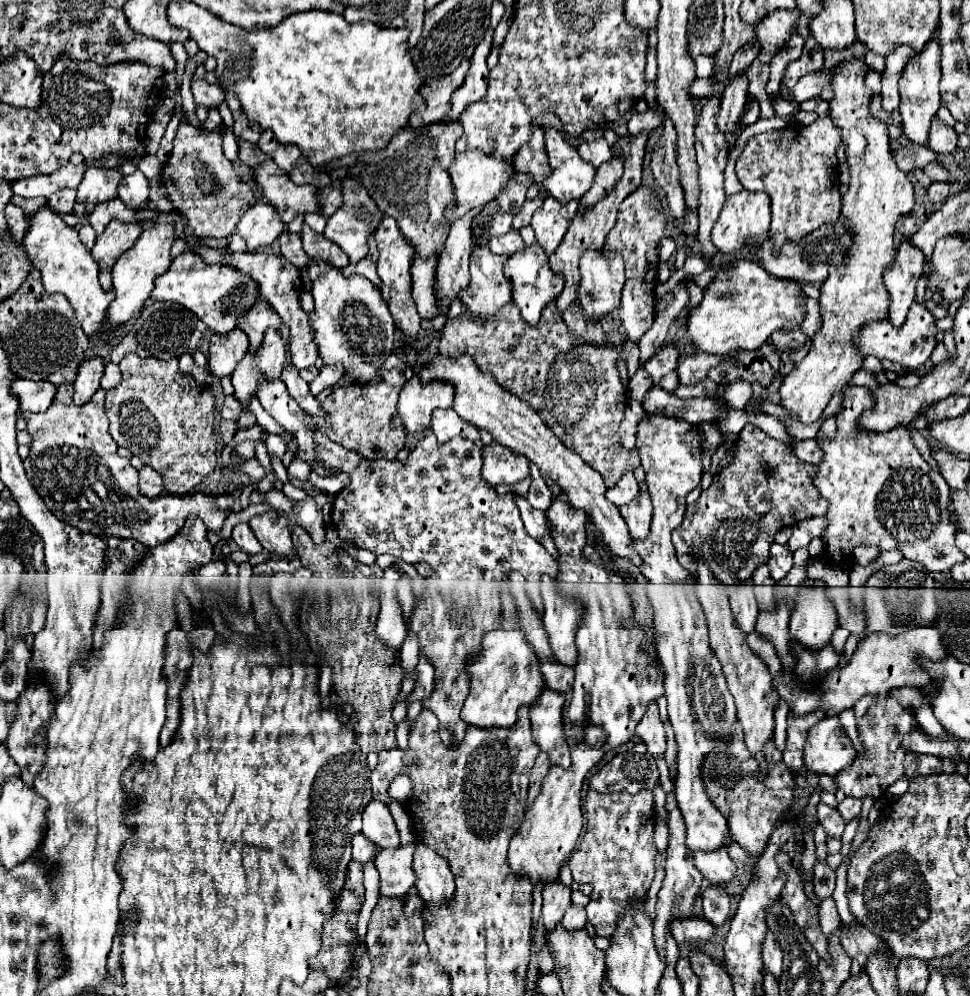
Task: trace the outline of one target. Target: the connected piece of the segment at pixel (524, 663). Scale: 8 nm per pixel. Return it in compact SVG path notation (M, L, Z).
M520 629L516 631L490 631L484 635L482 651L468 657L470 671L470 695L466 697L462 719L468 725L478 727L512 727L516 723L516 711L520 705L532 705L546 689L546 681L540 673L540 659Z

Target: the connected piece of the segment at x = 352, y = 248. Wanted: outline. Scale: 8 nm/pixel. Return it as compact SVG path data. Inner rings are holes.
M352 177L344 179L342 193L344 193L344 205L332 217L328 217L324 237L330 241L336 241L342 247L342 251L348 255L350 263L354 263L354 261L368 257L368 237L372 235L374 227L378 227L382 213L358 179L352 179Z

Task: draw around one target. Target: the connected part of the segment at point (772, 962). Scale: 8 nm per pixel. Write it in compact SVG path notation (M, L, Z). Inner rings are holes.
M766 933L762 945L762 959L764 959L764 967L778 979L782 973L782 949L772 933Z

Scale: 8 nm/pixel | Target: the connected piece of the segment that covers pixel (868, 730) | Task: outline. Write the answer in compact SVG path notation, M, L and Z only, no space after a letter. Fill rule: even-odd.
M880 699L878 703L874 703L866 715L862 717L862 721L858 723L858 731L864 739L864 755L858 757L848 769L840 771L836 775L836 783L838 787L852 797L860 797L864 799L866 795L878 799L894 781L898 781L900 777L918 777L918 775L932 775L932 773L940 773L942 771L942 761L934 755L920 755L908 749L900 747L902 735L908 733L912 727L916 725L916 719L912 715L912 711L908 707L902 707L898 701L894 699Z

